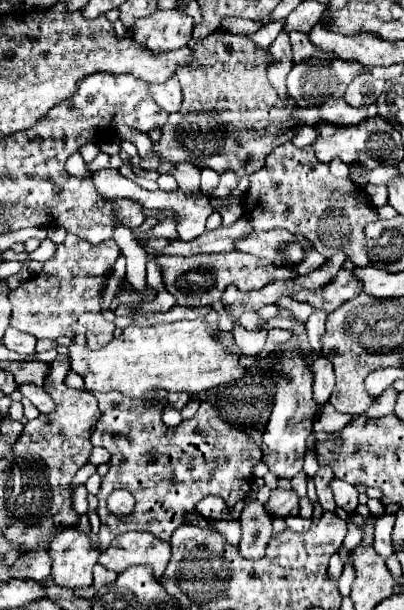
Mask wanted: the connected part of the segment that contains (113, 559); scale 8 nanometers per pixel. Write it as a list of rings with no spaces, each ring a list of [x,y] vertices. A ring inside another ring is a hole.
[[[134,531],[116,537],[110,543],[110,549],[100,555],[98,563],[116,573],[122,573],[132,565],[150,565],[154,569],[154,577],[160,579],[168,561],[170,545],[166,541],[160,541],[150,533]]]

